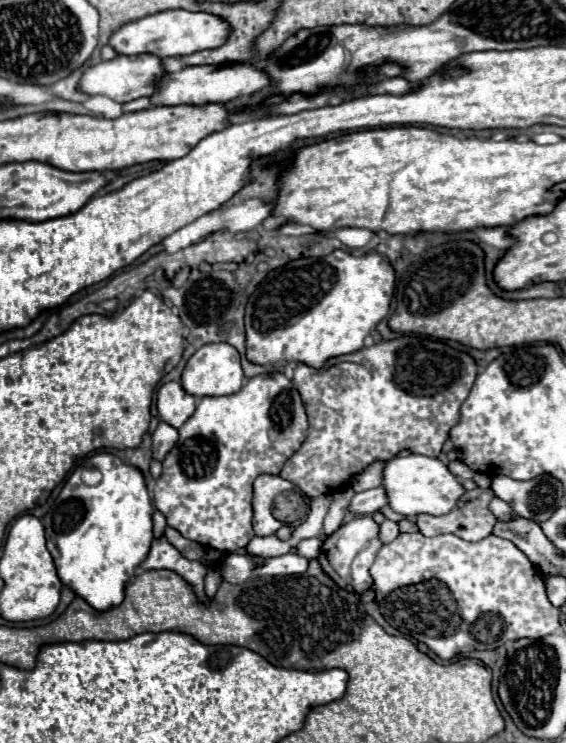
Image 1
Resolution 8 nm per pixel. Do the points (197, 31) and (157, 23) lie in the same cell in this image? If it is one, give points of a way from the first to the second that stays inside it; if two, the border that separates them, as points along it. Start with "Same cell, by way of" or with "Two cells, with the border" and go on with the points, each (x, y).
Same cell, by way of (178, 26)

